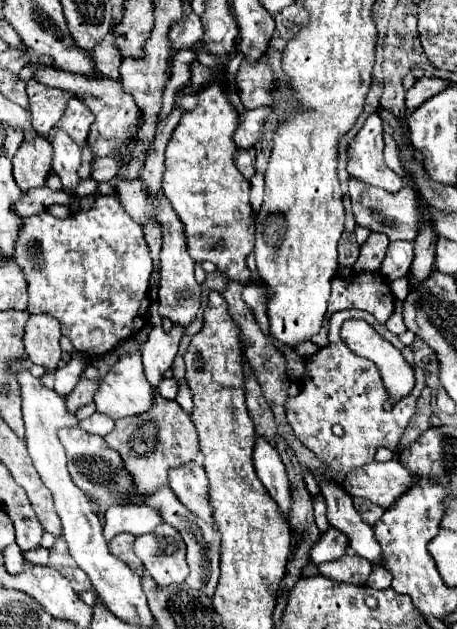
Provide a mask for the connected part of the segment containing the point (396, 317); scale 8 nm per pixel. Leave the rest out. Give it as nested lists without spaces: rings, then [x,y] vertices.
[[[396,300],[395,309],[393,310],[393,316],[390,316],[390,318],[387,320],[387,328],[396,335],[400,335],[406,330],[402,315],[402,307],[403,302]]]

